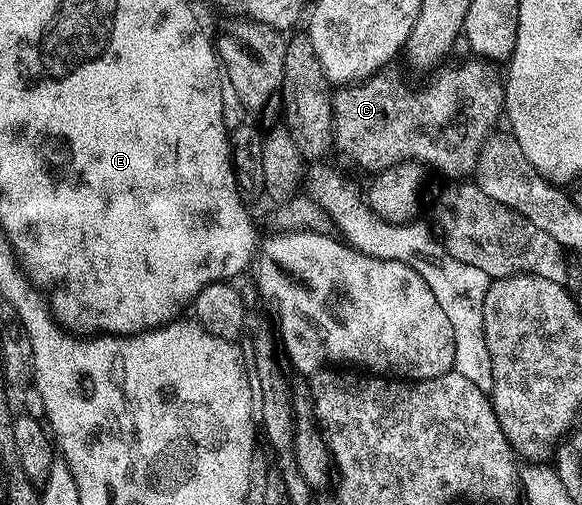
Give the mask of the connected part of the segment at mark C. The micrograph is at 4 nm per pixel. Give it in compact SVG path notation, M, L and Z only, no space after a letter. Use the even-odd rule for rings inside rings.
M466 59L454 63L451 69L445 69L435 72L431 76L435 77L415 93L390 93L390 85L382 75L339 88L333 94L337 148L351 153L356 160L362 161L364 168L371 171L384 170L388 163L403 159L417 159L427 166L435 165L444 176L450 177L446 179L469 178L474 172L478 150L484 139L482 109L494 109L497 105L499 108L500 105L500 73L494 70L497 68L491 62L481 59Z

